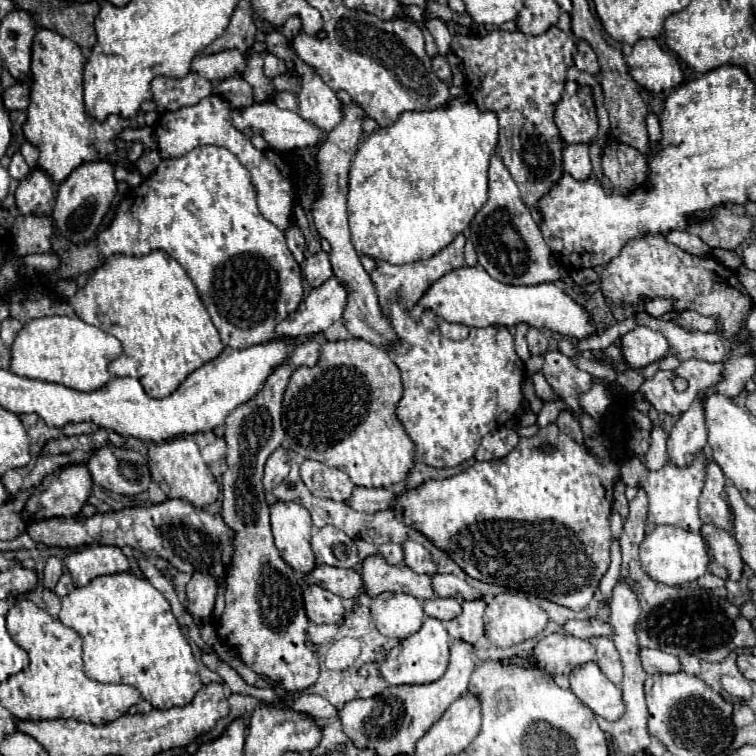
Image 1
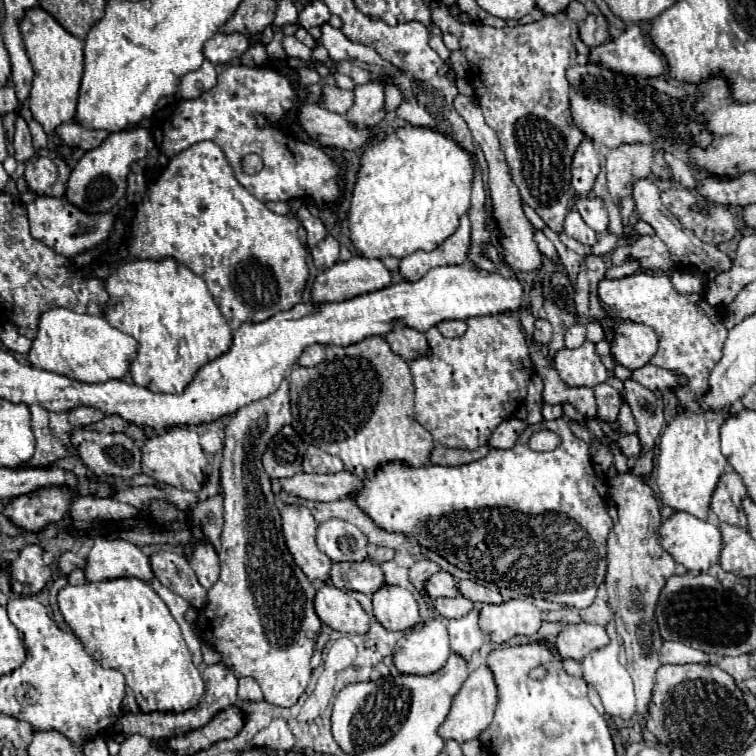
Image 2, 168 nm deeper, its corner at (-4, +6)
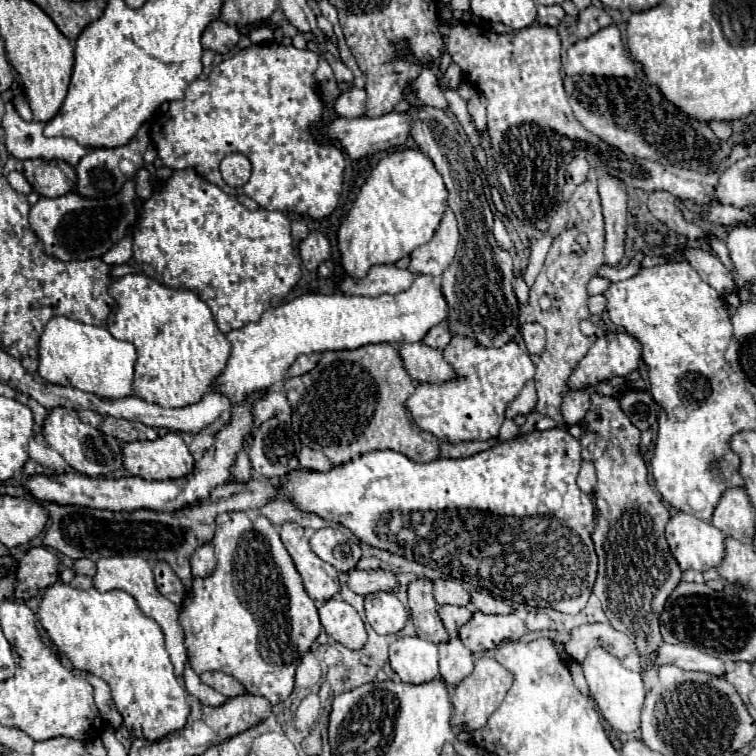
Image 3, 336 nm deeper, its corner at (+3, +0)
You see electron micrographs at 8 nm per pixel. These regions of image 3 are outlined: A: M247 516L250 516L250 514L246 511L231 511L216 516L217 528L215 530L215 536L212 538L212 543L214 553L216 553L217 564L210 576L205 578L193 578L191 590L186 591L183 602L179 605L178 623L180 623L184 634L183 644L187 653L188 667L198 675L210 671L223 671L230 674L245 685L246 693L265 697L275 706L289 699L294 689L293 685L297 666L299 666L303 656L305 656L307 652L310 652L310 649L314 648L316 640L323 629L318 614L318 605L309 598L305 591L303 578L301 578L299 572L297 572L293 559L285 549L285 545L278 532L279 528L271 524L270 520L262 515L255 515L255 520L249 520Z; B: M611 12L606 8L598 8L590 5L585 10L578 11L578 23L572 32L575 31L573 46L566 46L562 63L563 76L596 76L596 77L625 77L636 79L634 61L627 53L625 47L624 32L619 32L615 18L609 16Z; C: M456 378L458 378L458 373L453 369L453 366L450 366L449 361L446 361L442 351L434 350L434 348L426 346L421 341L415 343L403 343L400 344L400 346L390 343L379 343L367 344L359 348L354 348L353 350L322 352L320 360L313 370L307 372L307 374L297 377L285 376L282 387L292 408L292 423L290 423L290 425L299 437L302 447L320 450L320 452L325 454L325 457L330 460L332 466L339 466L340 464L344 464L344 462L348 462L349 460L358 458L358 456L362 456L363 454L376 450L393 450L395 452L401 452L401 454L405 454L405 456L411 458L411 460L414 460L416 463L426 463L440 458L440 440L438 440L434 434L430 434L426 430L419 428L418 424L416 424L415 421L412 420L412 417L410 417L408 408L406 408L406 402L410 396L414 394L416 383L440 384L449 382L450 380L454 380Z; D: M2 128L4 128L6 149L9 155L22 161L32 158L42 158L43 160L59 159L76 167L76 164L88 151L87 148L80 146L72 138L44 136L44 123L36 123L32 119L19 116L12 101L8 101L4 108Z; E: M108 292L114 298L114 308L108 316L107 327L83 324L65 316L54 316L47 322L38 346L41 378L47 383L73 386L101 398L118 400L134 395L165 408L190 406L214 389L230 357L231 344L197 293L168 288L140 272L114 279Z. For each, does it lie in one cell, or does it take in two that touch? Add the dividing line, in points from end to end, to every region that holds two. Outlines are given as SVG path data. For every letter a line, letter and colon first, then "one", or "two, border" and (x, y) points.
A: one
B: two, border (615, 22), (611, 25), (606, 25), (587, 37), (575, 39)
C: two, border (398, 346), (398, 353), (404, 368), (408, 376), (415, 383)
D: one
E: two, border (105, 327), (118, 339), (130, 341), (134, 345), (137, 355), (131, 385), (134, 394)

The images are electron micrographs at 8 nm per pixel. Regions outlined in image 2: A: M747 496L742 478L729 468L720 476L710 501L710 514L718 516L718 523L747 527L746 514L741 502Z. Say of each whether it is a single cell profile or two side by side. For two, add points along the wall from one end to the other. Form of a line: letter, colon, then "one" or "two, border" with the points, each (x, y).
A: one

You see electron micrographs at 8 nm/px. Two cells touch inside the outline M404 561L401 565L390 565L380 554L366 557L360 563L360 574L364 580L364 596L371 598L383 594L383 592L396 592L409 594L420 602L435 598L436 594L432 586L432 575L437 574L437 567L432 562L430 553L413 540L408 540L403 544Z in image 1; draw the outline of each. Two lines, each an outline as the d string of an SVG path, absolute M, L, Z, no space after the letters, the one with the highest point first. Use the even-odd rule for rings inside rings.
M408 540L403 544L404 561L403 565L416 572L416 574L433 575L437 574L437 567L432 562L430 553L413 540Z
M380 554L366 557L360 563L364 596L371 598L383 592L409 594L420 602L435 598L432 575L416 574L406 565L390 565Z

